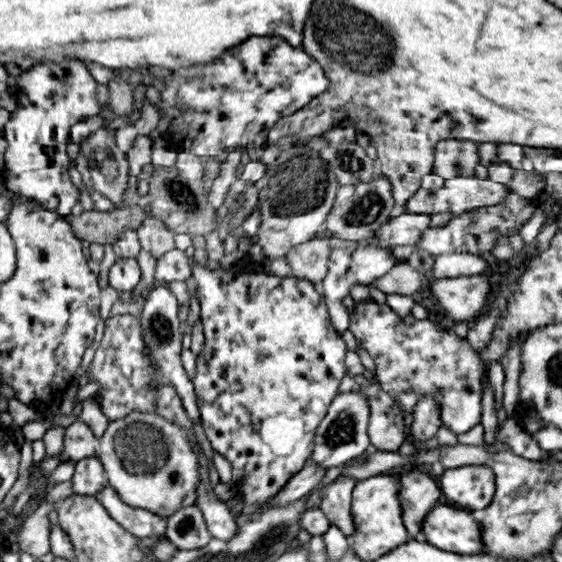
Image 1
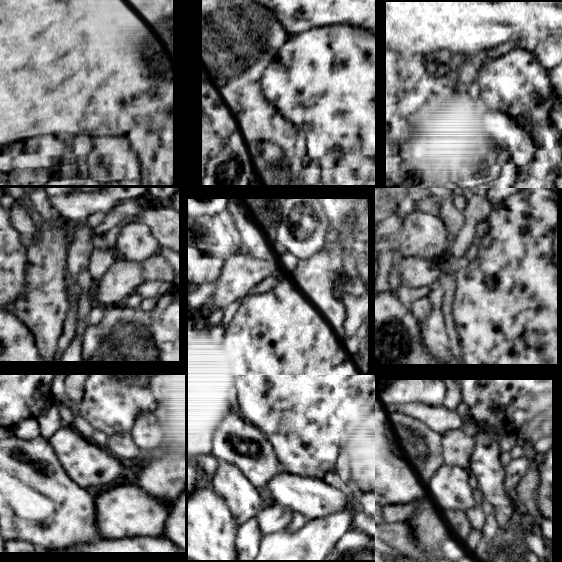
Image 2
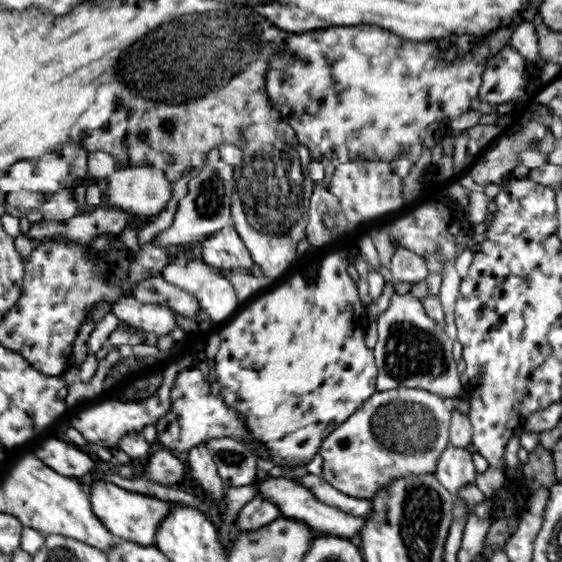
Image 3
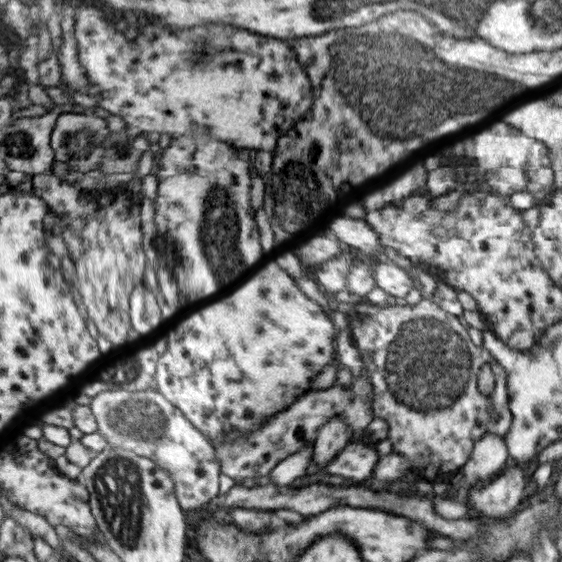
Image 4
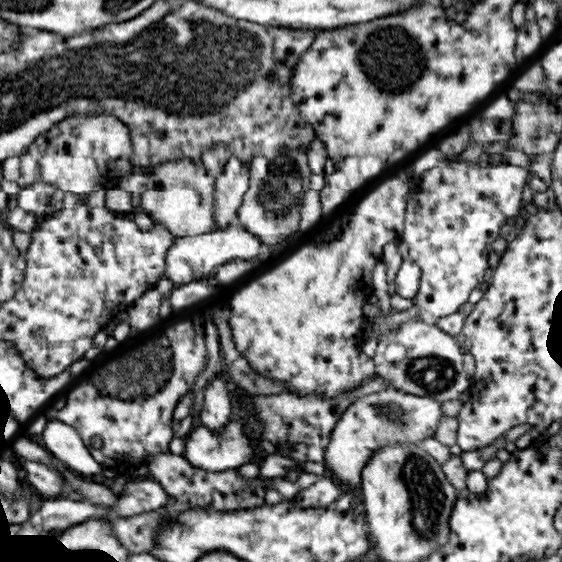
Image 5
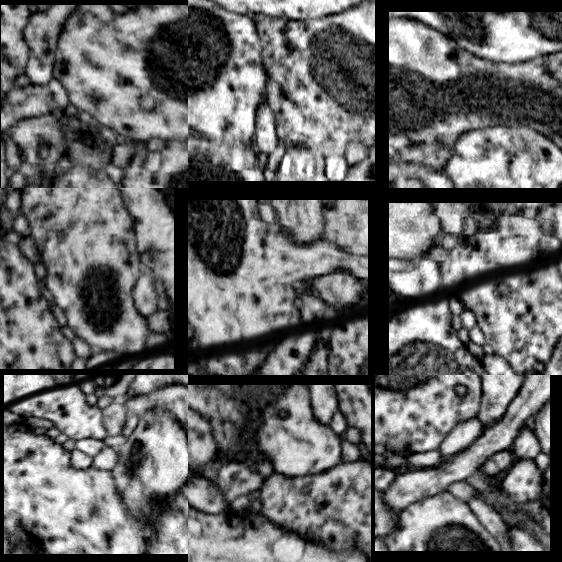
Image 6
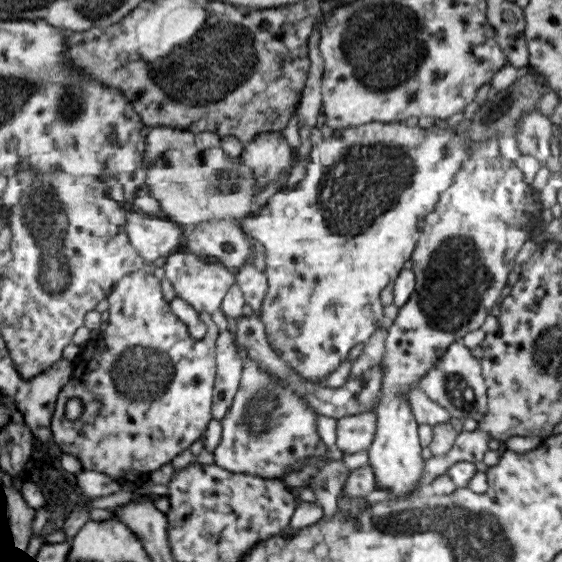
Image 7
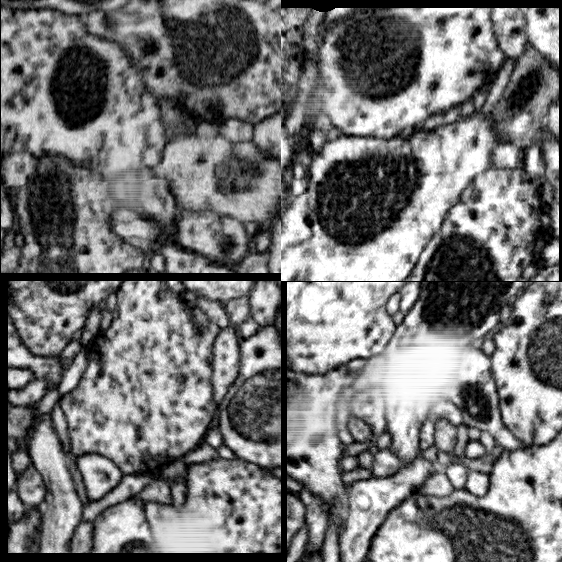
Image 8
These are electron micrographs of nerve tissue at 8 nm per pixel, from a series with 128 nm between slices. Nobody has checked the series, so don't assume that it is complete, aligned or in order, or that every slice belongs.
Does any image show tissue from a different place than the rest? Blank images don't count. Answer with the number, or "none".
none

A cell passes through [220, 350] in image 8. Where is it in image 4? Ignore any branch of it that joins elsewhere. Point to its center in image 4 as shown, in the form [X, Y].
[330, 440]

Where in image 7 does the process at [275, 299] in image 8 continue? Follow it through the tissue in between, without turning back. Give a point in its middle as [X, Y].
[253, 283]

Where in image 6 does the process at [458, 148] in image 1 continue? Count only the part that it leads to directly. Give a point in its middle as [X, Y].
[393, 221]

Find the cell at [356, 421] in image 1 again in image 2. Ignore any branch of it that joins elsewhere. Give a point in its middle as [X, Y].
[233, 441]

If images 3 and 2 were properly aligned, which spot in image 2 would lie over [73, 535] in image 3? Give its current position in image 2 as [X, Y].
[84, 545]

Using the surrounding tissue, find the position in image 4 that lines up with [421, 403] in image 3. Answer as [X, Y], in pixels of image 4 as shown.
[114, 399]

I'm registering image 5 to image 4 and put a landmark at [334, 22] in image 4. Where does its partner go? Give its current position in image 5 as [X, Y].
[259, 15]

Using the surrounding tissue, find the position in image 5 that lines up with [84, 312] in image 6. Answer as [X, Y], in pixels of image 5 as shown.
[459, 292]

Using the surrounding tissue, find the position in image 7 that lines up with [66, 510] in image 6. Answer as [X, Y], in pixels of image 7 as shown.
[493, 542]

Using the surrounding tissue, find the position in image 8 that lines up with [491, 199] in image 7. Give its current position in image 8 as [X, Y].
[495, 212]

